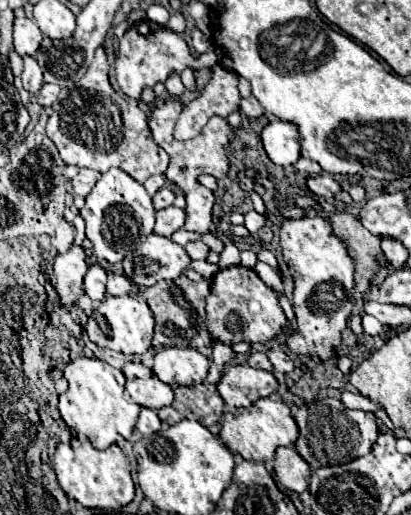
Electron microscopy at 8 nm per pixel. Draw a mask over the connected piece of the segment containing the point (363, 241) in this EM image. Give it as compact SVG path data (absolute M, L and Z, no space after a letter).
M348 211L332 213L328 219L332 223L334 233L348 243L350 253L356 261L356 275L354 275L356 289L360 293L368 293L370 283L376 277L376 255L380 255L382 239L376 239L376 235L372 235L370 231L364 231L364 225L360 223L360 219Z

